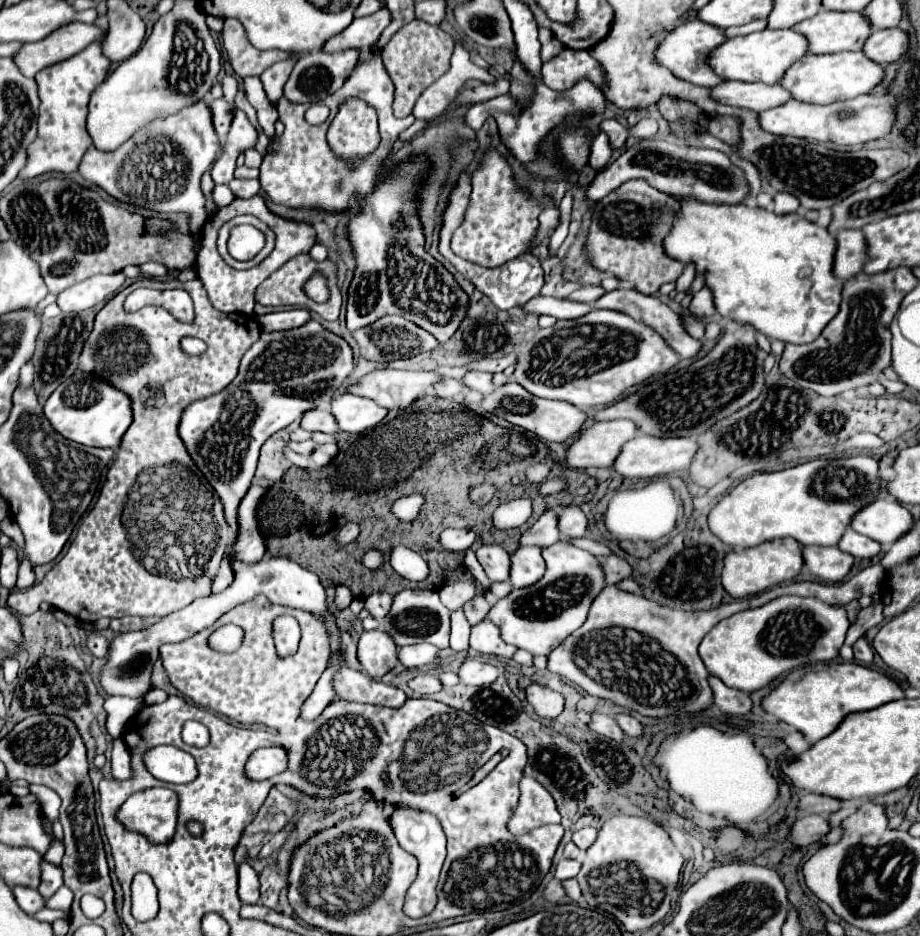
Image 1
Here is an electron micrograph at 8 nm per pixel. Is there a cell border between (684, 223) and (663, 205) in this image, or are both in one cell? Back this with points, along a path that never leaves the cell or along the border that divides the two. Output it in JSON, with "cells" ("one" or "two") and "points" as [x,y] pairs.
{"cells":"two","points":[[676,198],[679,203],[679,210],[677,210],[677,215],[672,221],[669,233],[664,237],[662,245],[664,253],[668,257],[683,263]]}

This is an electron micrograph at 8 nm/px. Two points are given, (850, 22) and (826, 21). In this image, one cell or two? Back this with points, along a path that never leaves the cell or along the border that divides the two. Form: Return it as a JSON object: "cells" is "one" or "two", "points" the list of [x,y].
{"cells":"one","points":[[838,28]]}

